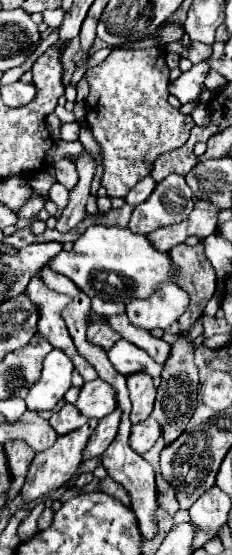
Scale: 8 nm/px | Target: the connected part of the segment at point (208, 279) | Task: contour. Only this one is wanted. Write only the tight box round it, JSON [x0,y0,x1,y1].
[170,240,216,334]

